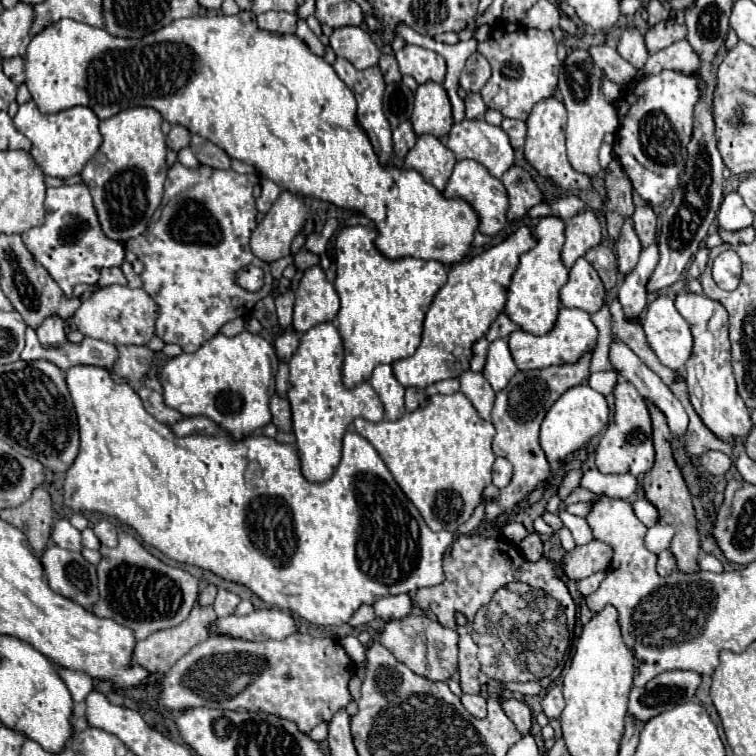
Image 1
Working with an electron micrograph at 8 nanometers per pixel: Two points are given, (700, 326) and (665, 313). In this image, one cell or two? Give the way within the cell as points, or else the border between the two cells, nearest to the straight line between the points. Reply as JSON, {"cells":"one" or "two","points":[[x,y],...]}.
{"cells":"two","points":[[674,299],[675,307],[681,314],[681,317],[690,325],[694,339],[691,357],[685,363],[683,372]]}

